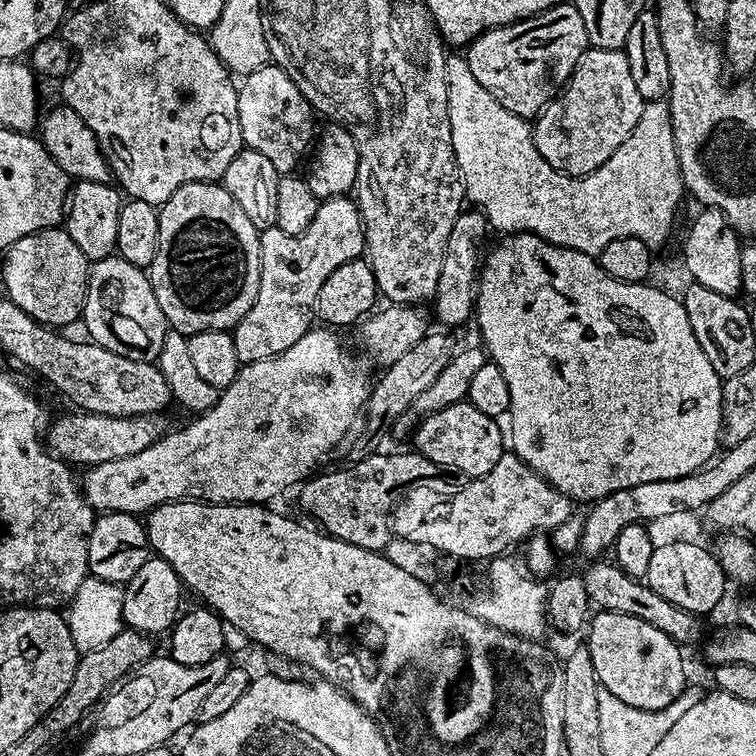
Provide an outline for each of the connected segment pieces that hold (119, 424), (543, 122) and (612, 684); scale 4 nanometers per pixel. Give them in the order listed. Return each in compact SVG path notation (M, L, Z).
M76 410L73 413L73 416L60 416L57 420L55 417L46 432L48 451L69 466L114 462L114 458L126 458L130 454L138 454L138 450L146 450L146 446L159 440L166 431L166 425L160 421L159 415L99 416L83 410Z
M589 47L580 60L571 80L556 99L544 107L544 111L535 117L532 137L538 146L538 154L554 166L554 170L564 172L568 176L589 176L598 166L602 166L630 138L634 126L638 126L638 118L642 118L645 106L642 94L638 94L638 86L634 86L634 78L630 75L630 62L623 50L615 48Z
M603 610L595 613L587 625L590 650L590 662L594 662L594 674L615 698L620 698L627 705L644 711L661 711L682 694L684 678L684 660L680 657L681 645L671 640L658 626L642 622L630 614L618 614Z

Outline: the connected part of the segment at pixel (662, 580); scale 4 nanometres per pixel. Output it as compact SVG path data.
M672 540L669 544L657 543L650 554L650 570L646 582L654 594L662 594L666 602L674 602L676 608L687 612L705 614L712 612L724 596L726 577L720 561L711 551L700 544L691 544L688 540Z

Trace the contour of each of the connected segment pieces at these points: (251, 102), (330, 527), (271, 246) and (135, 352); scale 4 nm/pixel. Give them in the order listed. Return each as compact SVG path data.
M271 62L247 73L243 80L244 85L241 83L238 88L238 126L242 130L243 147L258 150L258 154L264 155L274 165L276 172L295 173L300 159L309 155L314 144L312 105L302 90L294 86L290 74Z
M415 450L388 452L385 456L364 456L345 468L323 472L303 481L299 489L301 506L312 511L313 518L317 520L315 523L327 535L362 546L362 550L367 552L379 553L383 553L388 540L393 539L390 517L402 493L414 486L444 490L449 487L450 479L447 471L441 470L437 464L430 462L430 458Z
M347 195L320 201L314 222L310 222L302 234L282 234L282 230L275 227L263 229L260 232L258 298L254 298L254 306L250 306L231 329L241 365L290 350L290 346L313 327L322 282L326 282L338 266L361 259L364 251L364 223L355 199Z
M119 254L95 261L88 270L88 289L84 299L82 325L89 332L91 343L114 350L122 358L159 361L162 342L170 330L168 319L154 298L154 286L143 268L126 262Z

